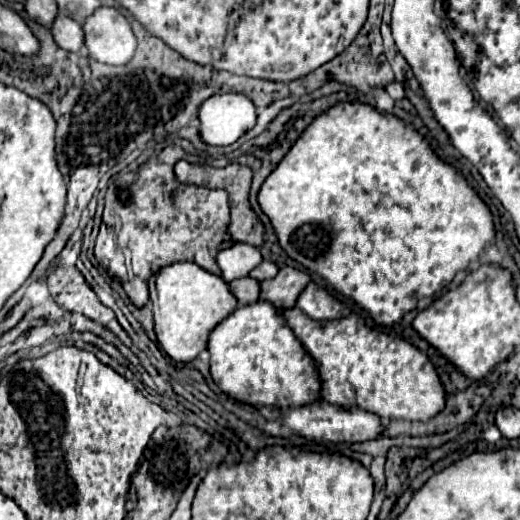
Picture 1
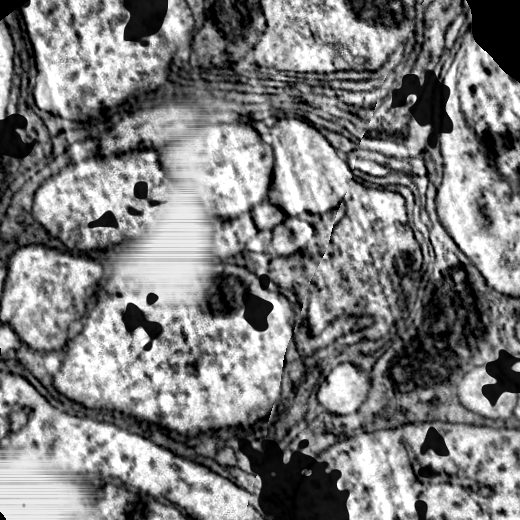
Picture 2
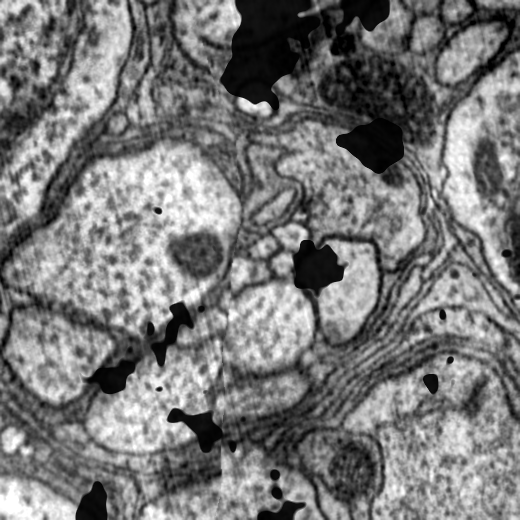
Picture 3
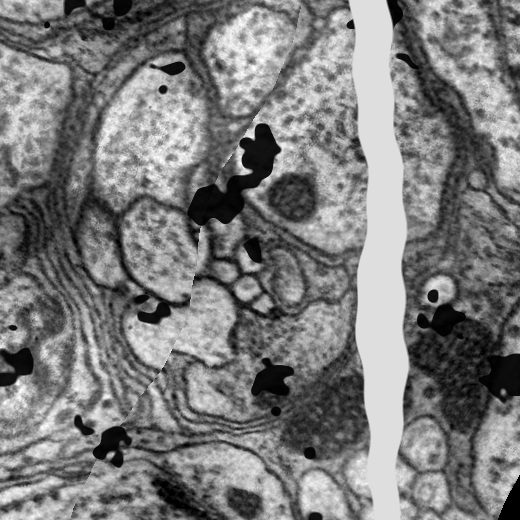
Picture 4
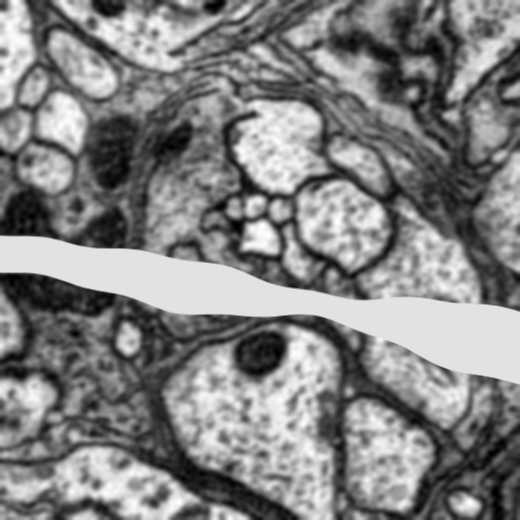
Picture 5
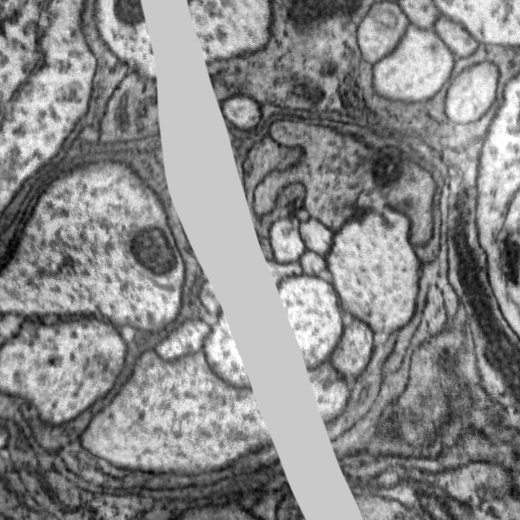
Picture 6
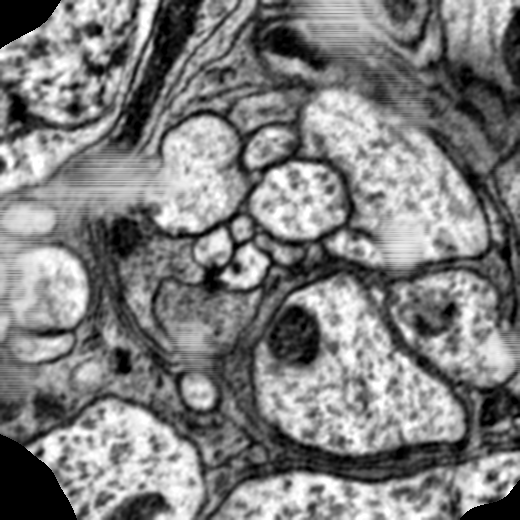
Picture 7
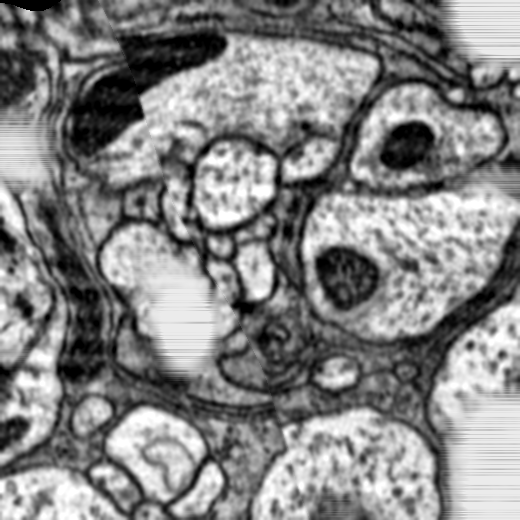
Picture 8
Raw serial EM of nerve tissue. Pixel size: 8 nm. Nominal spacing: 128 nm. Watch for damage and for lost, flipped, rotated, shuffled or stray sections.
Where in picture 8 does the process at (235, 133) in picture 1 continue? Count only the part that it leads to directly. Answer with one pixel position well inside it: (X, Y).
(334, 373)

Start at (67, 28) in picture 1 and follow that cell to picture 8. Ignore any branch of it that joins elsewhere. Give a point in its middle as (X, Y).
(163, 451)

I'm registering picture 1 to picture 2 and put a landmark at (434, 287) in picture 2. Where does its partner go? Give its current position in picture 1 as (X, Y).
(112, 156)

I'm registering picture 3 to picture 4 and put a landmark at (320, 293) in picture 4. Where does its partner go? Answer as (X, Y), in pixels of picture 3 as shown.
(268, 166)

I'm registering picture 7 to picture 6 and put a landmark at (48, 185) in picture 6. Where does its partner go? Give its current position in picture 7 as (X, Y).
(319, 456)

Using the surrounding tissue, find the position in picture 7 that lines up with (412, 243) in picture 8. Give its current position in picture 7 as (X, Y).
(363, 377)

